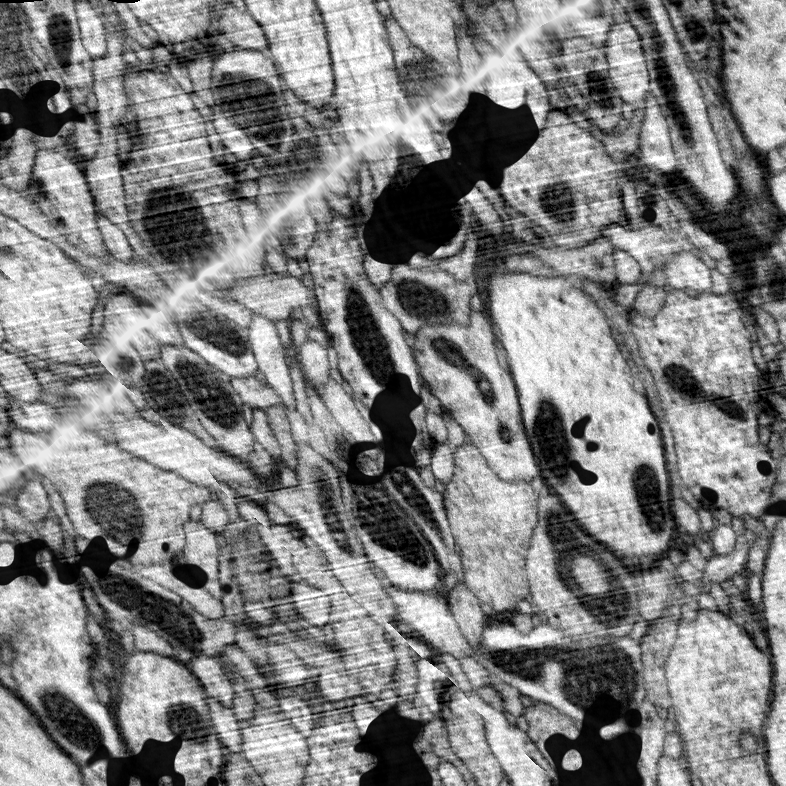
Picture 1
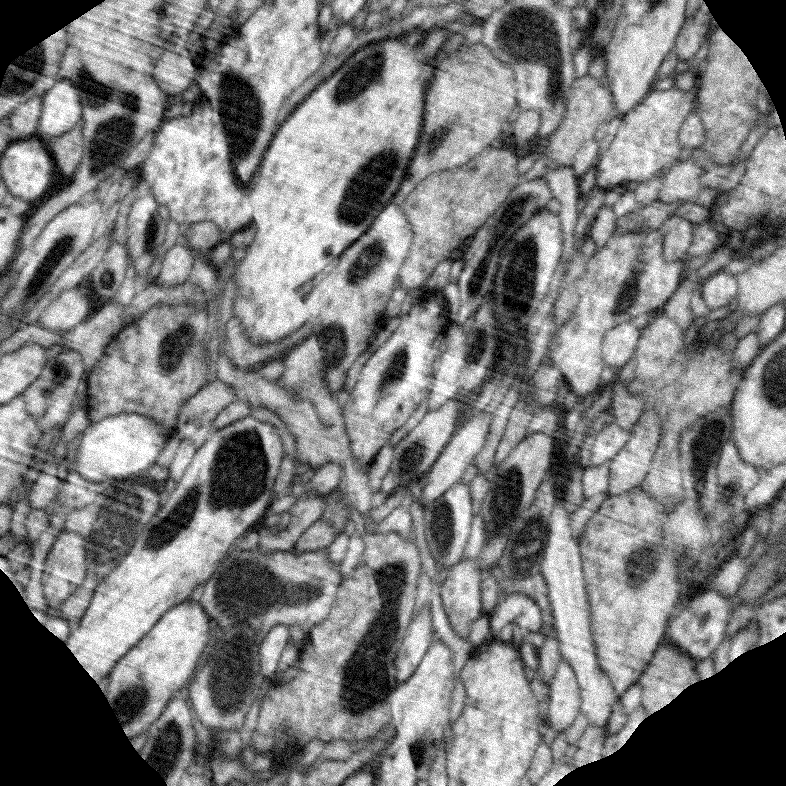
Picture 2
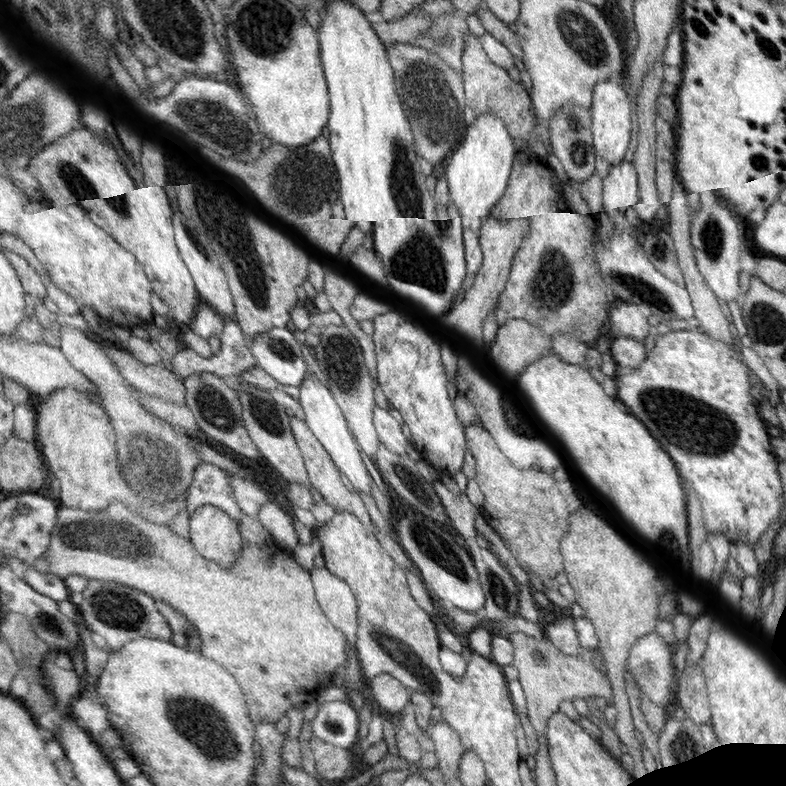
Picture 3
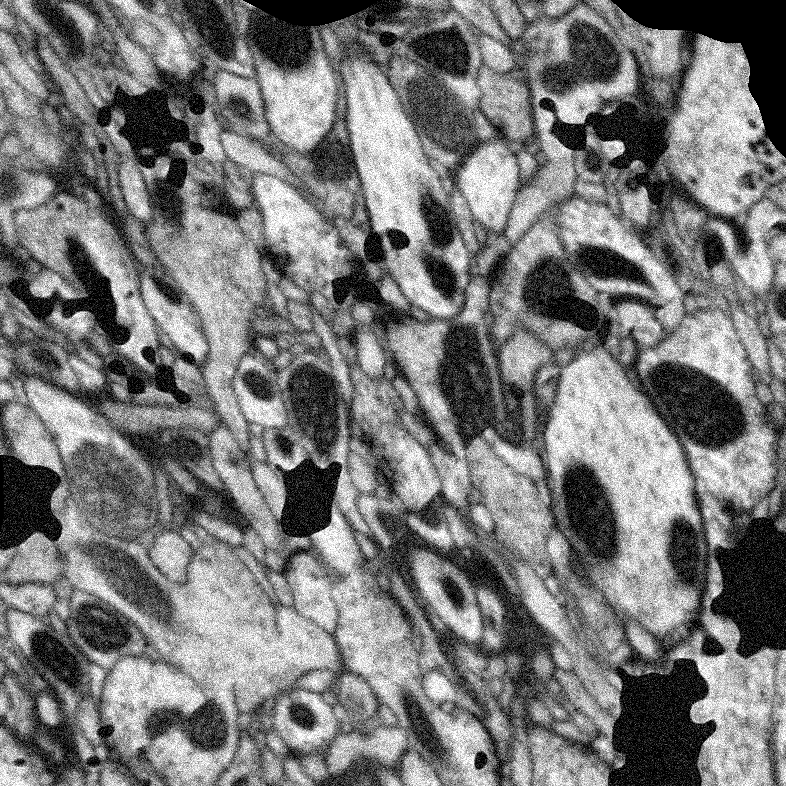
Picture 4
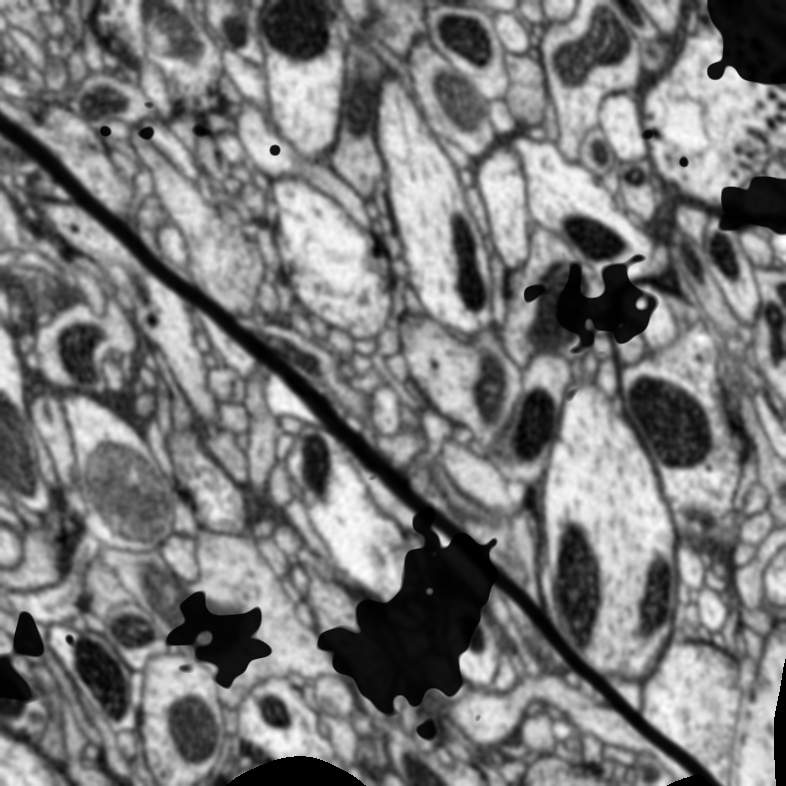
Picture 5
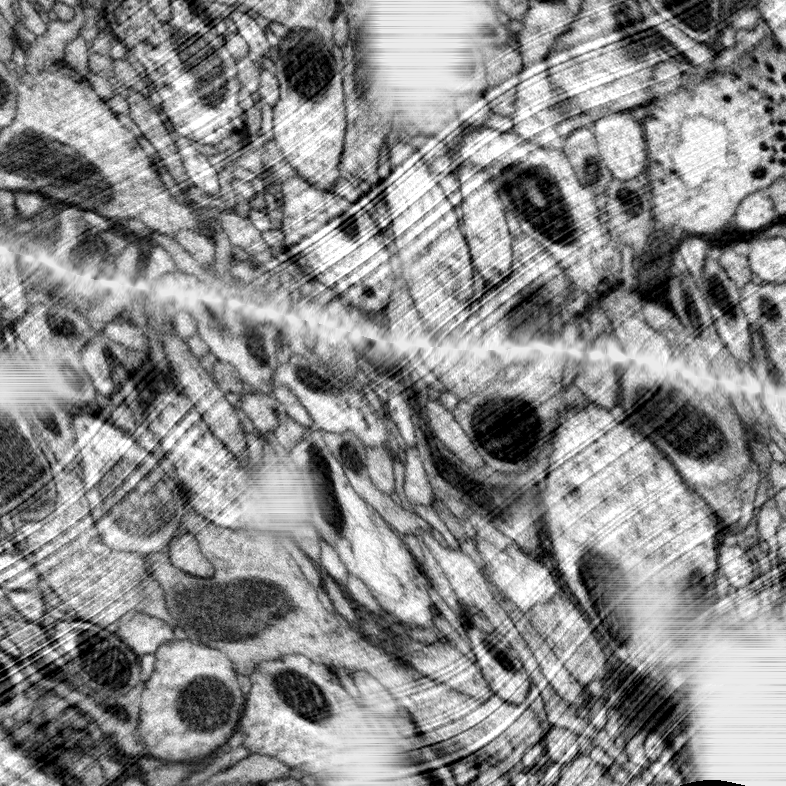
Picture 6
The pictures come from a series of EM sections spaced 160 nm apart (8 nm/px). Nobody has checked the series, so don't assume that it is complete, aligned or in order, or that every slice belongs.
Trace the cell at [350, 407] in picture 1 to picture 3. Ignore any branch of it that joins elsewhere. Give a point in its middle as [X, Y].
[395, 437]

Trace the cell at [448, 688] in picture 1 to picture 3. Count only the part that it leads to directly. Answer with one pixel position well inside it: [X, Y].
[394, 633]

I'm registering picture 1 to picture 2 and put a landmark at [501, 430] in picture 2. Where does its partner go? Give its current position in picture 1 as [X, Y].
[283, 444]

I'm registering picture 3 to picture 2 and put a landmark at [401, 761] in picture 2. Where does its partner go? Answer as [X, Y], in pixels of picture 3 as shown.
[98, 161]

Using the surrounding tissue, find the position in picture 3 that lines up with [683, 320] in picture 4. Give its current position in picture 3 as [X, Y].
[662, 350]

